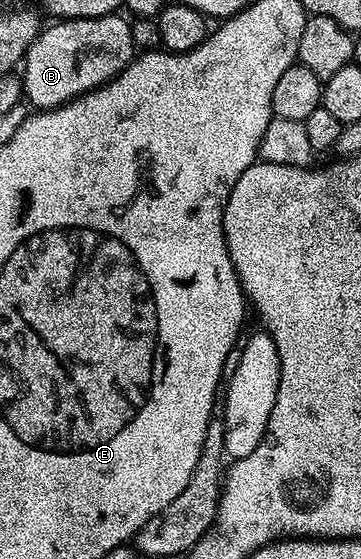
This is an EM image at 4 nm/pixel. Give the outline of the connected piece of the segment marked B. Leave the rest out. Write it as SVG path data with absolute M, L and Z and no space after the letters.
M106 17L58 19L53 25L42 27L25 52L19 75L23 96L37 110L57 108L74 96L90 92L100 84L114 80L128 66L135 55L135 45L129 34L105 36Z

